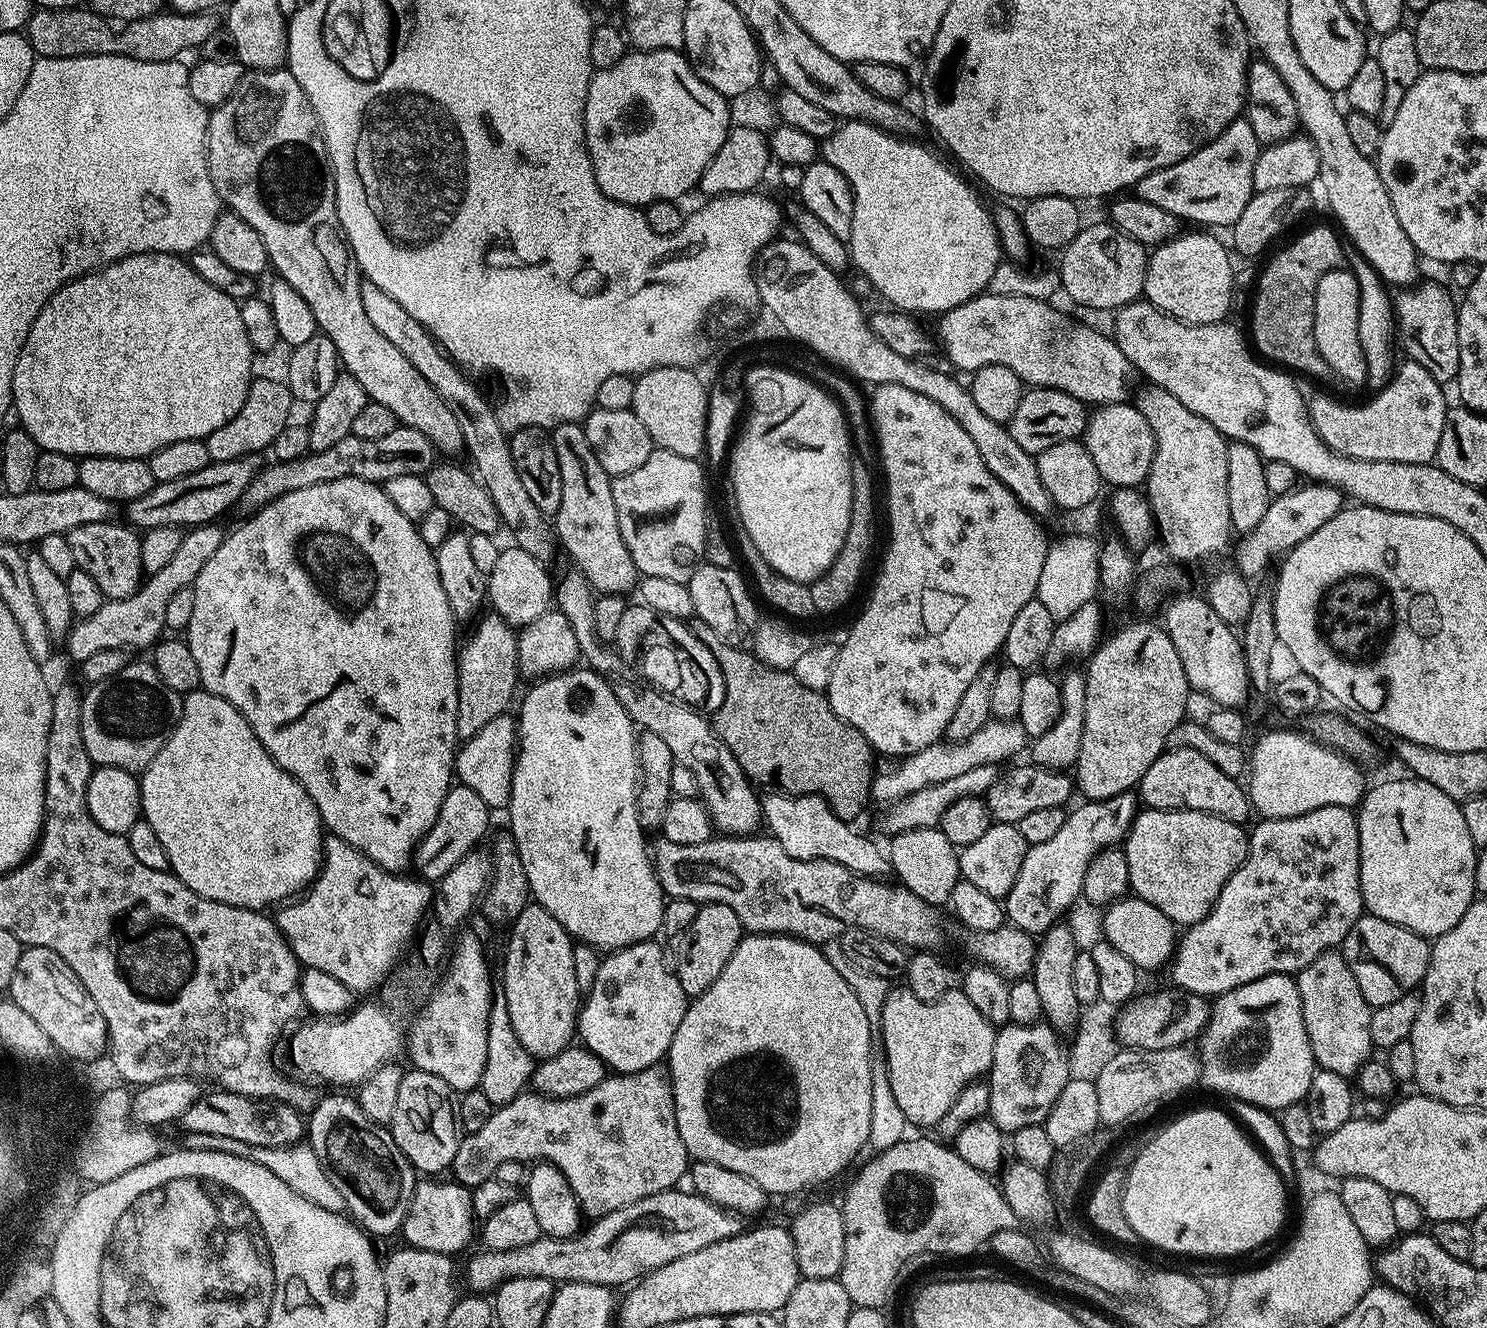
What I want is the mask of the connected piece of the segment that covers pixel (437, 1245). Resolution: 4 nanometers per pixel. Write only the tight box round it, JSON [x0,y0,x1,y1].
[402,1178,478,1256]

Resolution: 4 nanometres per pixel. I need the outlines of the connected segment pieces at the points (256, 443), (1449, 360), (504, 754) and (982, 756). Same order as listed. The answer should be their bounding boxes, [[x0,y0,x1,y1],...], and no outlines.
[[207,376,293,463],[1394,284,1460,386],[454,714,518,810],[892,718,1026,792]]

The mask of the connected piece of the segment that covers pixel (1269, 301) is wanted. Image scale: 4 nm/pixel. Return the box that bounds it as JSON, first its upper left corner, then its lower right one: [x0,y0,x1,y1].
[1250,224,1345,384]

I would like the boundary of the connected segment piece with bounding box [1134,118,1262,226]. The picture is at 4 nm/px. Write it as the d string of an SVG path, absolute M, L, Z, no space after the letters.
M1238 118L1216 140L1201 146L1193 155L1174 166L1166 166L1157 172L1146 174L1134 186L1137 200L1145 200L1150 206L1170 210L1181 221L1193 220L1196 224L1225 224L1231 226L1246 210L1246 202L1254 194L1254 162L1262 146L1254 138L1254 130L1246 118Z

